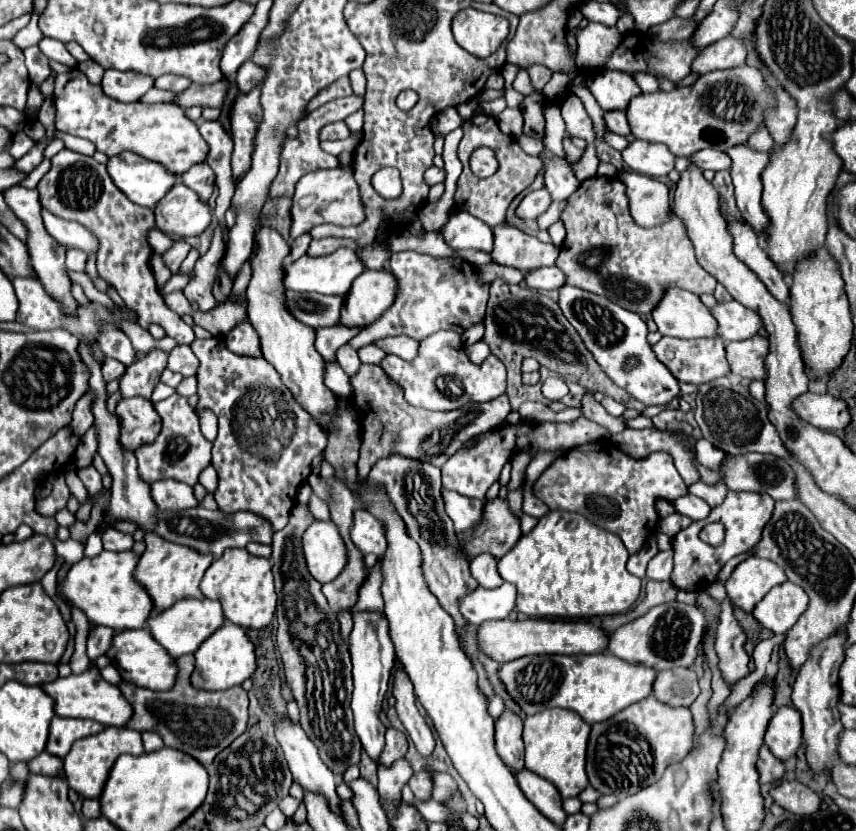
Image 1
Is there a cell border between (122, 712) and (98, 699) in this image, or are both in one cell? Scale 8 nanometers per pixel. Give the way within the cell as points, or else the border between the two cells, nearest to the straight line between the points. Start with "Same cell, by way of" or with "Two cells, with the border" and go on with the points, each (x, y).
Same cell, by way of (121, 711)

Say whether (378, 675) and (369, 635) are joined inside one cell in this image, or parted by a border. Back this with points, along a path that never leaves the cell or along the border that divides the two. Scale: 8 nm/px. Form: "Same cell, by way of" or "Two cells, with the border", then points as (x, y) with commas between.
Same cell, by way of (371, 656)

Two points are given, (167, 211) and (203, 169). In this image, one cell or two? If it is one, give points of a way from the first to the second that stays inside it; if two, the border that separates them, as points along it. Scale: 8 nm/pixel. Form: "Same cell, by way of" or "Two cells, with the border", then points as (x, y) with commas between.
Two cells, with the border (179, 179), (186, 186), (188, 186), (190, 190), (193, 190), (204, 202), (208, 203)

